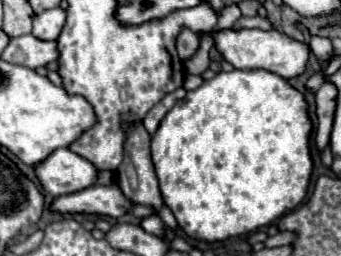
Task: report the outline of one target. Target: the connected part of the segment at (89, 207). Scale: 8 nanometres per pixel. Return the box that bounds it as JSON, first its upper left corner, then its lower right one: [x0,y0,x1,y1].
[52,184,134,218]

